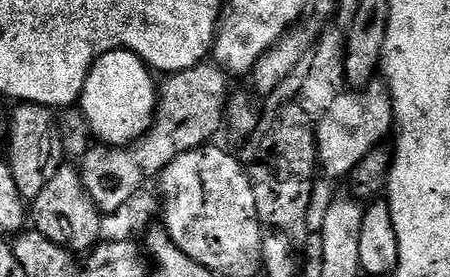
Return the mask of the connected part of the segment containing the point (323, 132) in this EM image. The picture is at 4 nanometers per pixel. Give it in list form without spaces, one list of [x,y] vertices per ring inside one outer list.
[[[374,82],[360,90],[345,90],[332,103],[331,108],[316,121],[317,159],[322,173],[329,176],[348,177],[350,172],[363,158],[381,144],[380,140],[393,131],[393,99],[389,97],[388,87],[384,83]]]

